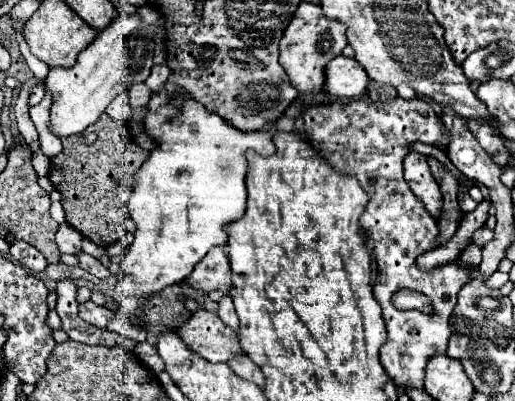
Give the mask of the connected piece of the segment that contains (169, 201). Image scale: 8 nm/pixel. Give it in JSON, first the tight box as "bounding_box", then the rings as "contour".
{"bounding_box":[107,88,295,342],"contour":[[[165,88],[151,94],[143,124],[145,124],[145,132],[155,140],[155,148],[137,170],[135,184],[131,188],[129,210],[131,210],[131,218],[135,220],[137,230],[135,230],[135,240],[125,254],[125,262],[120,264],[117,276],[119,280],[113,294],[119,308],[115,310],[115,320],[107,328],[135,342],[145,342],[145,334],[147,334],[145,330],[141,330],[145,328],[147,322],[139,318],[139,304],[143,302],[143,298],[151,296],[153,292],[163,290],[169,284],[175,284],[187,278],[193,272],[195,264],[211,248],[227,244],[225,226],[243,218],[247,210],[247,186],[245,186],[245,176],[249,168],[249,162],[245,158],[247,152],[253,150],[259,156],[271,156],[275,154],[273,136],[277,132],[291,132],[295,128],[295,120],[281,116],[279,120],[275,120],[275,124],[269,130],[243,132],[231,126],[217,112],[207,110],[201,102],[191,98],[187,92],[179,90],[175,94],[169,94]]]}

